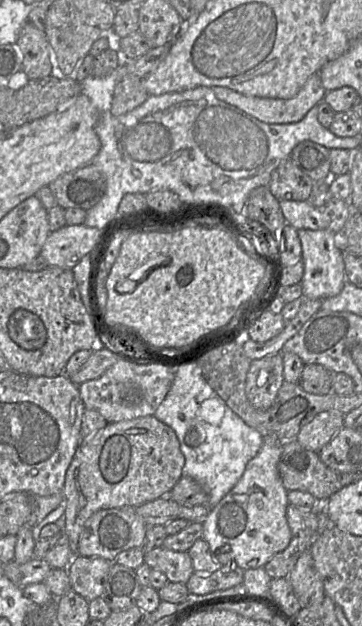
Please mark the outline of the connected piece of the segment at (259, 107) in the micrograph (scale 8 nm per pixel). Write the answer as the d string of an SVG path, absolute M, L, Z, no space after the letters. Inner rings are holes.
M318 72L312 74L298 93L290 99L247 96L220 86L214 86L211 89L218 99L268 124L301 121L312 107L323 101L326 93Z

